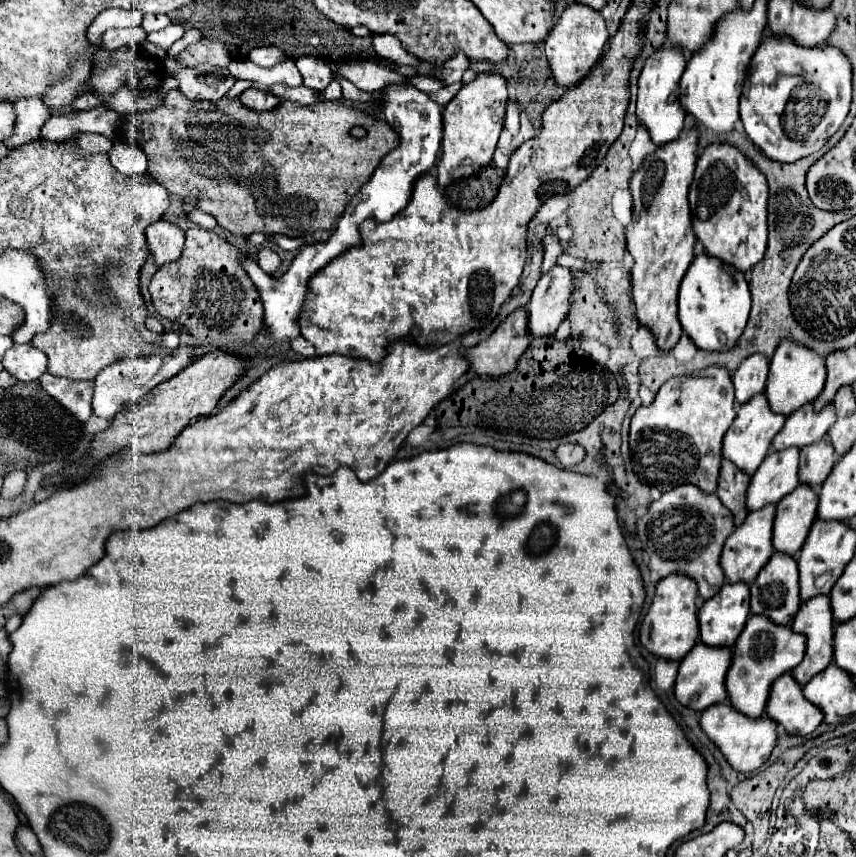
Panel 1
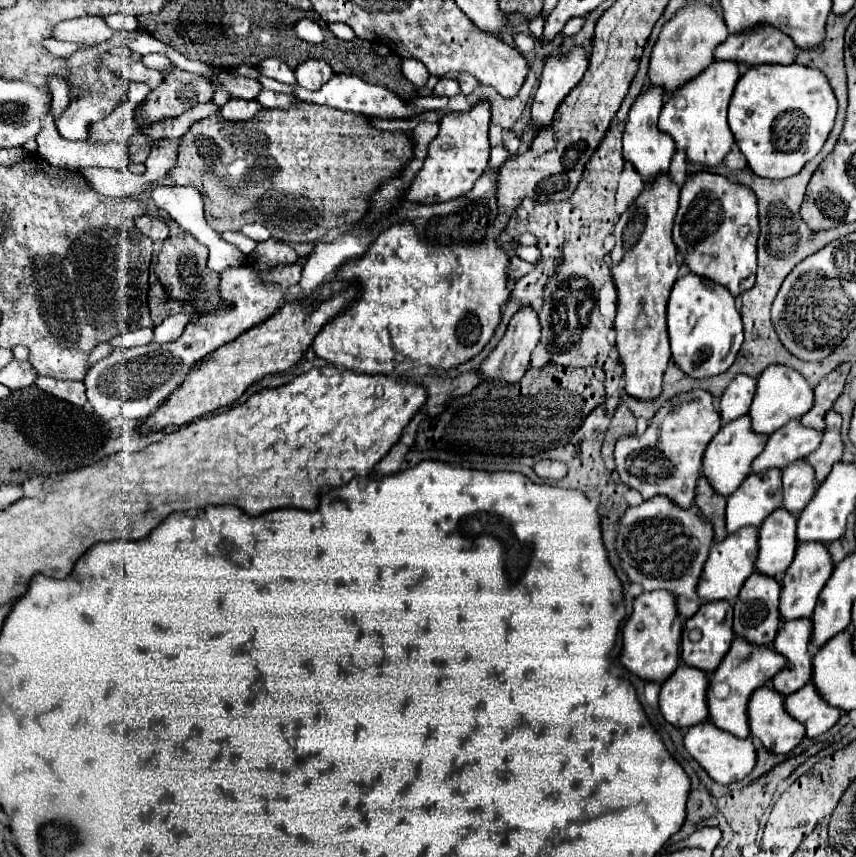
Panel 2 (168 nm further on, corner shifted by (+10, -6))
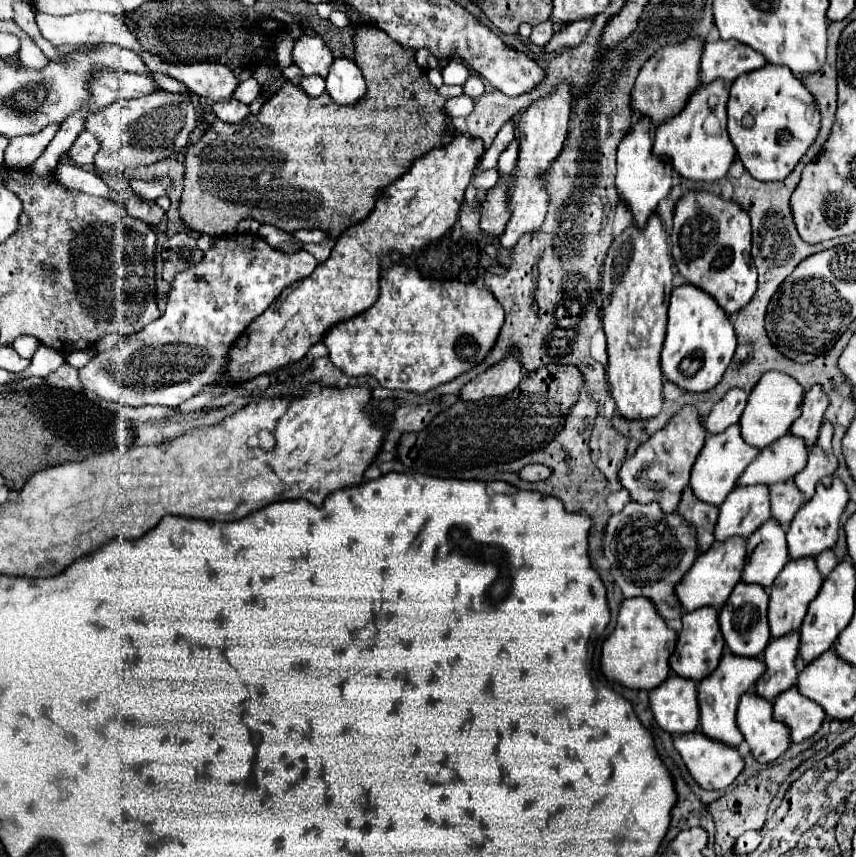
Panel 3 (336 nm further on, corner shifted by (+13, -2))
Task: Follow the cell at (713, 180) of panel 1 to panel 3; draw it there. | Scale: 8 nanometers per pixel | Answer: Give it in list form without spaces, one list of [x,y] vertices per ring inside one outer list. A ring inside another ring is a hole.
[[[709,192],[685,194],[675,206],[671,244],[671,256],[685,282],[713,296],[727,316],[749,304],[757,290],[757,270],[751,260],[749,216],[737,204]]]

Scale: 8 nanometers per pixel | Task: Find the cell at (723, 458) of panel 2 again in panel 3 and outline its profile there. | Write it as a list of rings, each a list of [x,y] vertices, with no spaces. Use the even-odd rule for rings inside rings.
[[[733,424],[729,432],[721,432],[721,436],[707,436],[705,446],[699,452],[697,462],[693,464],[693,470],[691,470],[691,488],[697,500],[719,506],[727,498],[727,494],[735,488],[737,478],[743,474],[743,470],[757,454],[759,454],[757,448],[749,448],[749,444],[745,444],[745,440],[741,438],[739,424]]]

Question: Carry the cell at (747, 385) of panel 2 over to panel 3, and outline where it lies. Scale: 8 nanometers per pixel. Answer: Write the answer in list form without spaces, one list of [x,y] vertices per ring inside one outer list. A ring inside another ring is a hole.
[[[733,388],[729,390],[723,400],[719,400],[711,414],[705,418],[705,430],[709,434],[719,434],[725,432],[731,424],[737,424],[743,410],[747,404],[747,392],[741,388]]]

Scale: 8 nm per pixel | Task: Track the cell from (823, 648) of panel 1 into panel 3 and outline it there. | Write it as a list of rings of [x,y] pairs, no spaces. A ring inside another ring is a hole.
[[[799,632],[771,640],[763,652],[763,662],[767,666],[765,674],[755,684],[755,694],[773,702],[781,692],[797,682],[795,660],[799,654]]]

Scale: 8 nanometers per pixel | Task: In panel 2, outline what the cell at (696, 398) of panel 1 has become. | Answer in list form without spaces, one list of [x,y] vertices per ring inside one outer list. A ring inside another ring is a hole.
[[[706,390],[686,406],[658,410],[642,434],[626,434],[616,442],[616,470],[622,482],[638,490],[646,500],[658,494],[670,496],[678,506],[690,508],[696,496],[696,482],[702,470],[702,456],[708,442],[722,428],[722,418],[714,408],[714,396]]]

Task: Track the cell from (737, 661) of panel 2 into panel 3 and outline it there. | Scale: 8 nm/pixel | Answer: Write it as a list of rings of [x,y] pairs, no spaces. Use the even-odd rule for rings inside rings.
[[[729,652],[723,654],[717,670],[697,684],[697,700],[699,700],[699,712],[701,712],[699,722],[701,722],[701,732],[705,736],[725,746],[731,746],[731,748],[737,748],[743,742],[743,736],[735,724],[737,704],[739,704],[739,698],[753,688],[761,672],[765,672],[765,664],[761,664],[759,658],[741,660],[741,656],[729,656]]]

